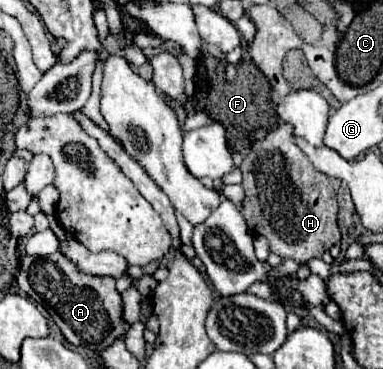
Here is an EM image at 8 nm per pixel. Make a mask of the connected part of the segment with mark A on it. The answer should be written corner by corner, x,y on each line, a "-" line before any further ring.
63,252
51,256
23,256
17,284
23,292
35,298
55,320
63,336
73,346
83,346
95,352
107,348
115,338
125,336
129,324
121,320
121,294
115,290
115,278
83,274

